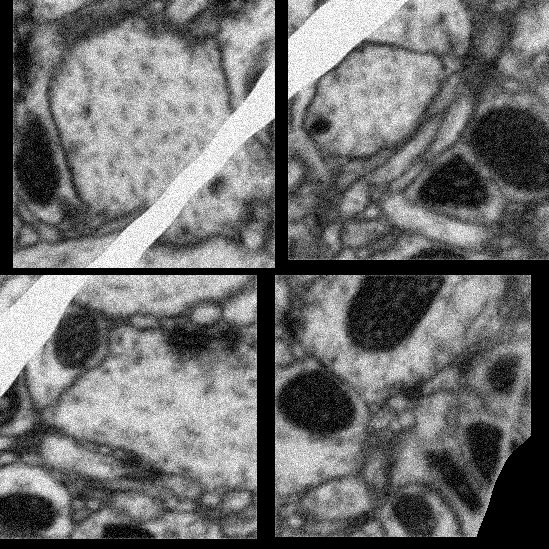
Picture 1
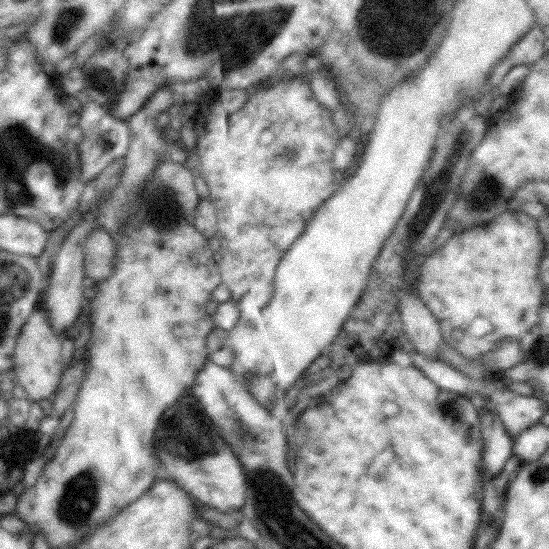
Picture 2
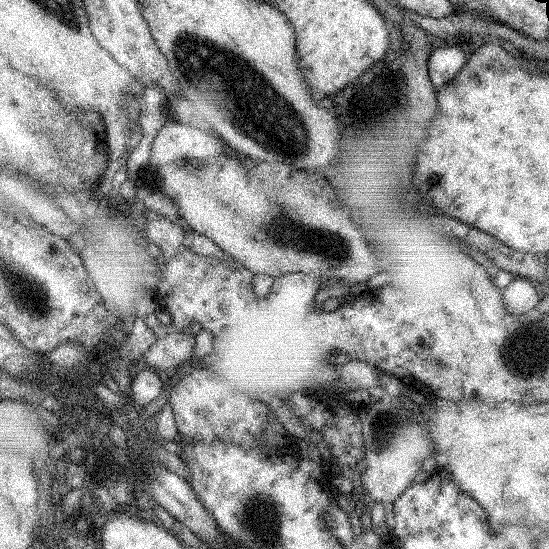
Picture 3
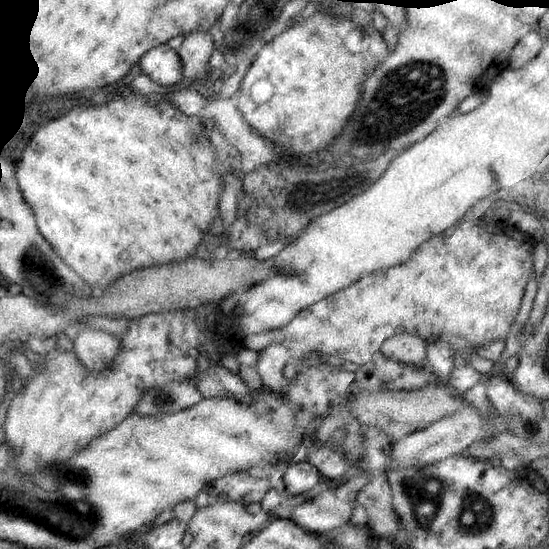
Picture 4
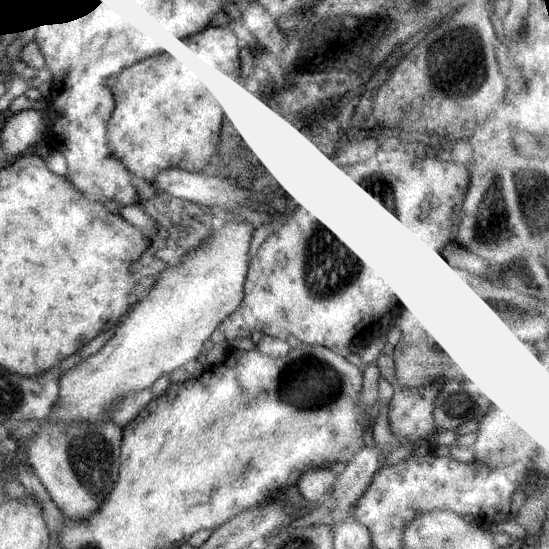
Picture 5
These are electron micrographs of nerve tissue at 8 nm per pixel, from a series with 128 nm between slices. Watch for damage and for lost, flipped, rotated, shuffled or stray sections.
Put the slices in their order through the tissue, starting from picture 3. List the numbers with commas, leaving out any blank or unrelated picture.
3, 4, 2, 5, 1

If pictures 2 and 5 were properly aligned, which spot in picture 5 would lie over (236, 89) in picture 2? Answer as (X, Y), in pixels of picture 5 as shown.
(448, 243)

